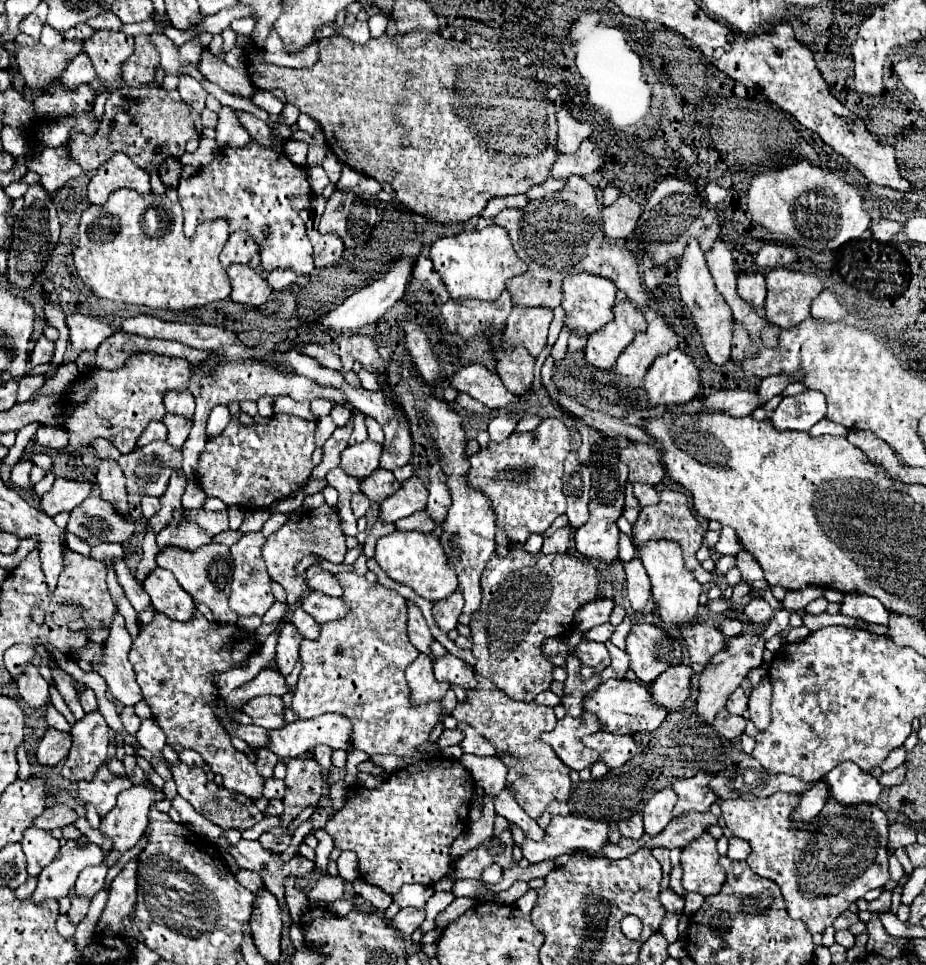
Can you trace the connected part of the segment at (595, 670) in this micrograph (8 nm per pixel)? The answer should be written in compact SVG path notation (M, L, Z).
M583 640L575 646L573 654L581 662L581 678L583 680L599 676L609 666L609 660L611 660L605 644L599 644L599 642L585 642Z

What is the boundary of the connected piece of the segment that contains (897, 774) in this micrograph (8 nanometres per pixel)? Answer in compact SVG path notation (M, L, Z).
M899 766L899 768L891 770L891 772L883 772L883 776L879 778L879 784L883 788L891 788L891 786L901 784L901 780L905 780L905 768L903 766Z

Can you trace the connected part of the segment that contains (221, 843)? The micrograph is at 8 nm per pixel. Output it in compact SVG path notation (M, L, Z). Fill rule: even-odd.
M221 836L217 840L217 846L231 852L239 868L257 872L263 878L265 886L279 898L279 902L285 896L287 878L304 876L315 869L315 864L309 858L293 856L291 860L283 860L281 854L265 850L261 844L257 844L257 840L239 840L235 846L229 848L229 842L225 840L225 836Z

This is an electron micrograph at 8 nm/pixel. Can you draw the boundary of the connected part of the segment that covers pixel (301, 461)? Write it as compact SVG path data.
M273 416L269 424L251 424L243 426L235 418L229 422L229 428L221 436L209 438L205 450L199 456L197 478L207 496L215 496L225 502L225 506L259 506L269 508L275 500L289 496L291 492L303 488L311 476L313 462L311 454L315 450L313 432L315 422L303 420L299 416Z

